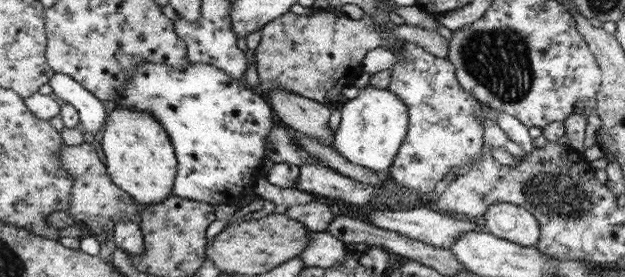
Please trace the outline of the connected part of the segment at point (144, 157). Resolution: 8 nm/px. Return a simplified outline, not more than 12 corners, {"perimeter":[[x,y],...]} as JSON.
{"perimeter":[[117,106],[98,145],[140,208],[173,195],[179,161],[150,112]]}

